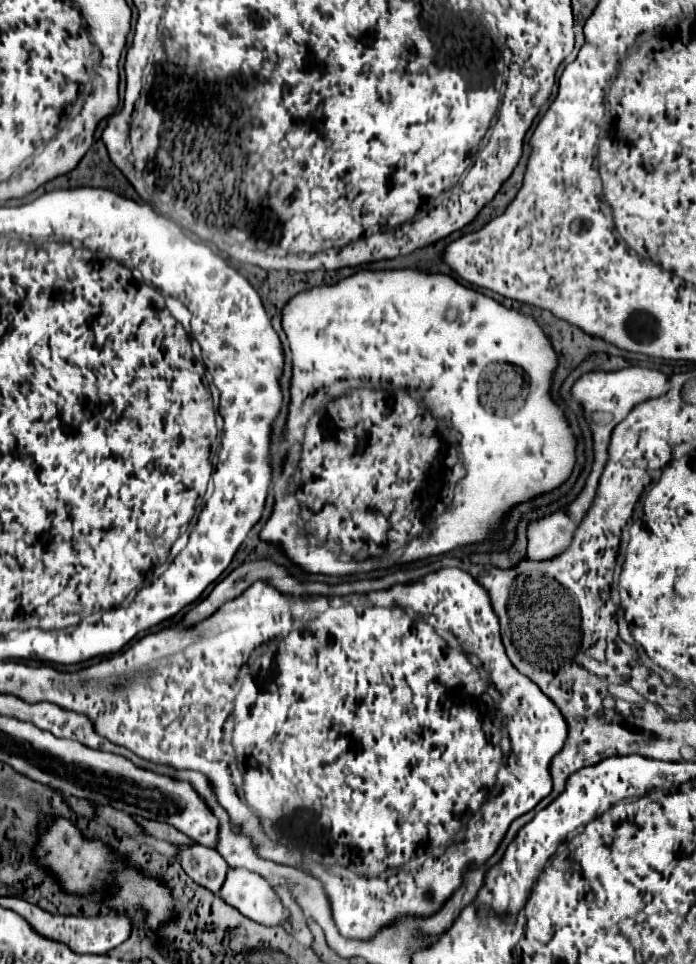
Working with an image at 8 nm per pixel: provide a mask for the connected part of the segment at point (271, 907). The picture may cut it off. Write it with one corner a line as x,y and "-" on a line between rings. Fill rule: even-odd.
228,869
228,877
220,893
228,905
262,925
286,923
288,915
282,909
272,885
248,869

